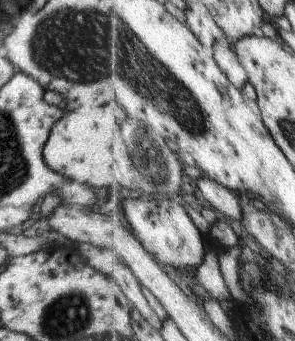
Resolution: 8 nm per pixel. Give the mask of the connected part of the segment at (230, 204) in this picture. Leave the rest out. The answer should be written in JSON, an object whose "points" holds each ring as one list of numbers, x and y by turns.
{"points":[[200,175,196,181,204,198,222,217,233,221,236,225,243,222,244,210,241,198,237,198,235,192,207,176]]}

